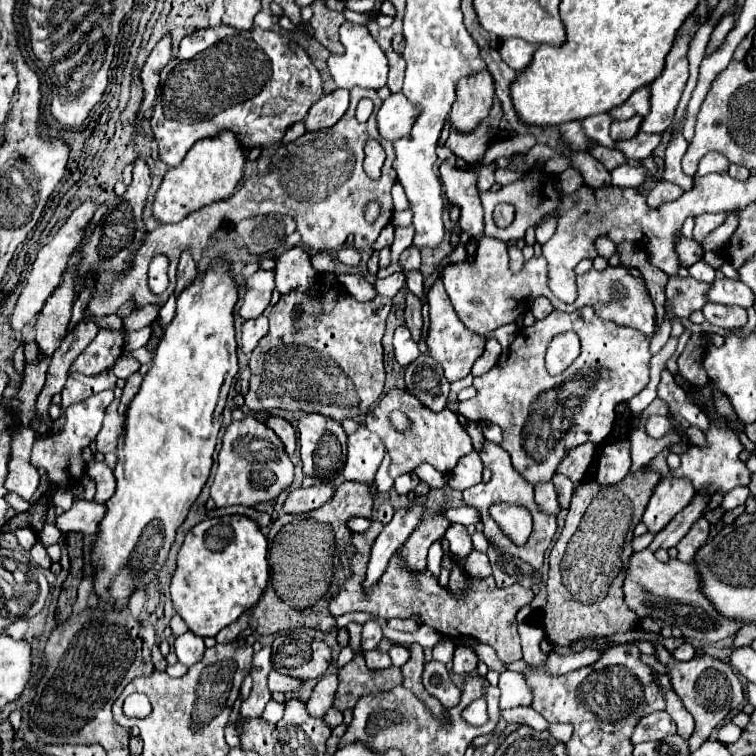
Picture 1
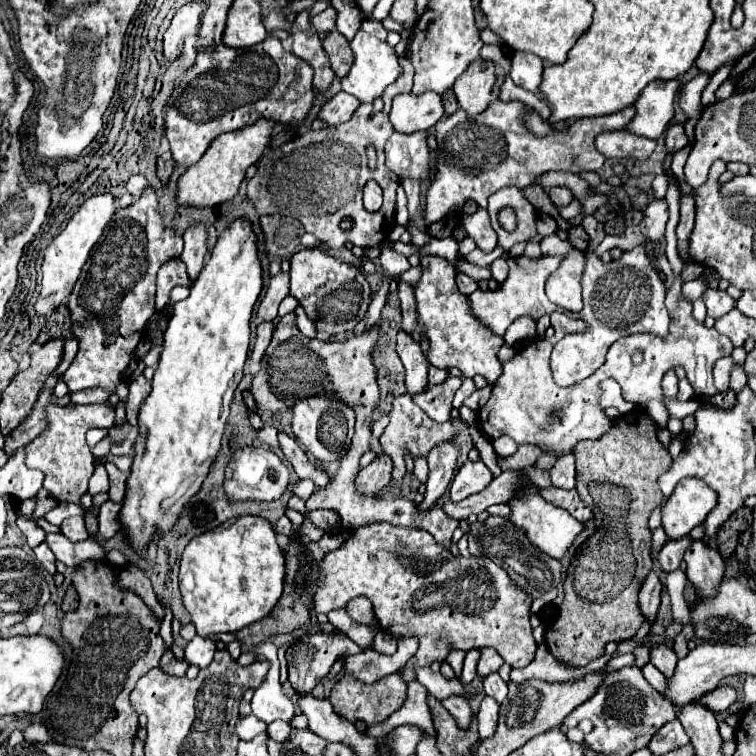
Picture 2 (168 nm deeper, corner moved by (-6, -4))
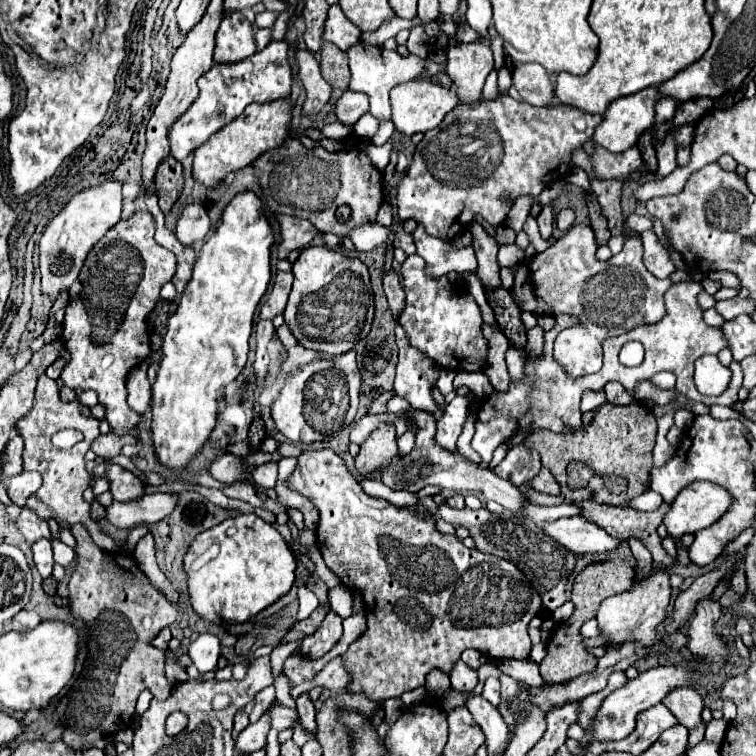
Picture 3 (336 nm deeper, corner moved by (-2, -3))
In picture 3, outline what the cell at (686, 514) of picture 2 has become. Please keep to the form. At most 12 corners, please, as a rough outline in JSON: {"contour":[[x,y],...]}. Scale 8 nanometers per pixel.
{"contour":[[713,482],[679,492],[663,524],[671,538],[715,524],[733,496]]}

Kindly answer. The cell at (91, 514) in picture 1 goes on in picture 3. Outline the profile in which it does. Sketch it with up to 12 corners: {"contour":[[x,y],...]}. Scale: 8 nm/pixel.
{"contour":[[145,494],[113,502],[107,520],[117,528],[157,524],[179,496]]}

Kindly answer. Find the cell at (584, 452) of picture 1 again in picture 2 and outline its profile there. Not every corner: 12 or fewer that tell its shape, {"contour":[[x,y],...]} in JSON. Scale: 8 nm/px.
{"contour":[[563,455],[551,469],[553,487],[575,487],[575,455]]}

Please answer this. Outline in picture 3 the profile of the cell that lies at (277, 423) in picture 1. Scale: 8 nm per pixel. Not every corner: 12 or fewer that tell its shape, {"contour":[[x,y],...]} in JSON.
{"contour":[[333,450],[287,486],[365,598],[341,656],[373,702],[467,648],[529,658],[513,562],[365,494]]}

